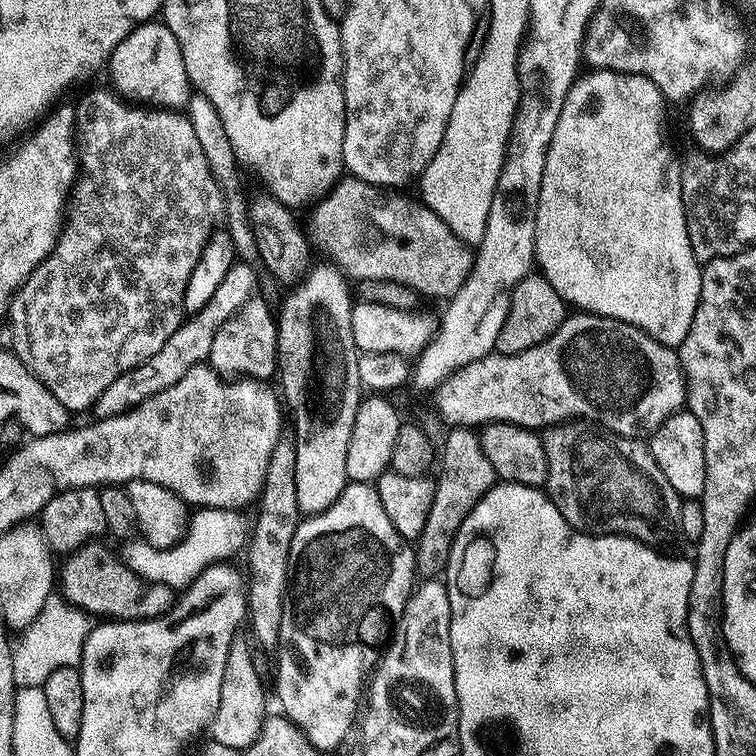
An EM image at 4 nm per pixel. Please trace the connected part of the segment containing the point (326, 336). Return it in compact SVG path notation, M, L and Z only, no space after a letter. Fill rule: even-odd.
M331 262L313 263L302 279L291 289L276 316L276 376L280 380L279 395L283 407L292 415L291 435L295 437L295 485L301 513L325 512L348 485L346 450L350 447L350 430L354 430L354 414L362 399L358 378L360 356L350 330L350 314L354 297L348 293L349 281Z

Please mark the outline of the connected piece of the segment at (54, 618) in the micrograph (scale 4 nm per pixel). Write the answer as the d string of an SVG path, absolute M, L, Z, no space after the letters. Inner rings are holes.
M53 594L42 606L38 618L23 631L22 644L18 644L12 653L14 658L14 682L17 688L38 688L46 678L62 666L80 667L82 650L88 633L94 627L93 621L78 608L73 608L59 595Z

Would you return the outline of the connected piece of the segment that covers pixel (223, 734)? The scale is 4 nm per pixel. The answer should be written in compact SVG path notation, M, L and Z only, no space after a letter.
M234 646L226 658L226 674L222 678L222 694L218 698L218 710L214 714L210 729L211 739L222 746L247 750L258 738L260 727L264 725L266 719L266 711L264 712L264 684L260 681L261 669L256 668L252 661L253 655L253 649Z

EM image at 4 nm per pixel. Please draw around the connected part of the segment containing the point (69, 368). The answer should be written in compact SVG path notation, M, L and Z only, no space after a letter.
M107 87L105 88L92 88L80 101L75 101L76 134L96 136L96 140L116 140L116 154L112 158L112 168L116 166L116 174L110 172L108 178L116 176L116 188L118 190L120 190L120 184L124 184L122 190L128 190L130 208L132 206L136 208L136 214L130 214L132 220L122 218L122 222L120 222L122 224L120 234L126 240L126 242L122 242L124 244L122 246L124 254L104 254L104 258L96 260L96 264L88 264L88 272L74 272L74 270L64 272L58 264L58 256L51 253L28 275L28 281L17 290L16 297L12 299L12 307L8 309L8 320L14 328L14 342L16 343L14 351L16 355L44 383L46 390L50 390L50 394L54 394L54 398L58 398L58 402L62 402L62 406L66 406L69 413L72 414L84 412L87 408L91 409L98 397L119 376L139 368L154 354L158 354L158 350L162 350L162 346L166 346L169 338L180 329L180 325L186 320L184 295L186 294L186 286L190 282L190 274L194 270L194 266L198 266L204 248L214 236L212 227L215 226L216 220L223 221L226 216L226 197L208 165L206 154L202 152L202 142L198 142L198 137L194 135L194 126L190 126L187 115L180 110L169 110L159 106L137 106L125 99L123 95L117 94Z

